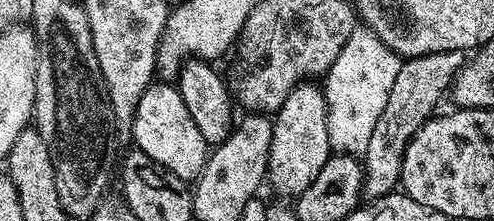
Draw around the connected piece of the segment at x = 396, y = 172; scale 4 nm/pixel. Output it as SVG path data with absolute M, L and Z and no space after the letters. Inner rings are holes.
M460 51L429 53L402 61L399 76L395 76L395 84L391 84L387 104L384 105L383 112L379 112L379 120L375 120L375 132L371 132L371 140L367 140L363 155L365 179L361 184L361 193L366 199L382 198L398 189L401 181L401 157L407 144L419 127L434 117L441 93L450 89L454 75L466 61L466 55Z

